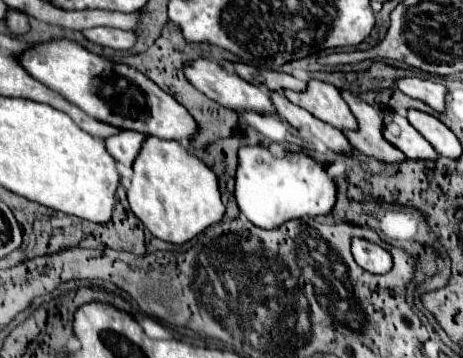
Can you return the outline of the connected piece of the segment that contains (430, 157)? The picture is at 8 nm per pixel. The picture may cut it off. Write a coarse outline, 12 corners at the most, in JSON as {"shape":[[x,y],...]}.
{"shape":[[385,111],[385,139],[409,159],[437,161],[437,151],[403,115]]}

